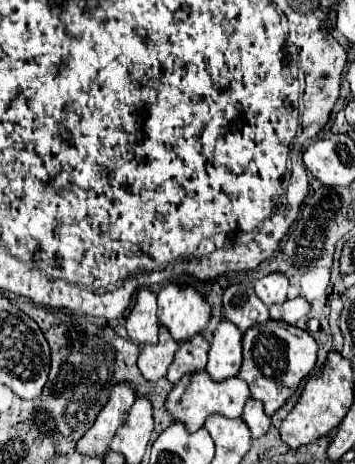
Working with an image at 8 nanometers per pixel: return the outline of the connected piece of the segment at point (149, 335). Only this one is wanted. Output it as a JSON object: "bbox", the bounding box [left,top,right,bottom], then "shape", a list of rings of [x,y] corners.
{"bbox":[125,289,159,345],"shape":[[[141,289],[137,293],[137,299],[127,317],[125,329],[127,329],[129,337],[137,339],[141,345],[157,341],[157,331],[159,331],[157,301],[155,301],[155,293],[151,289]]]}

